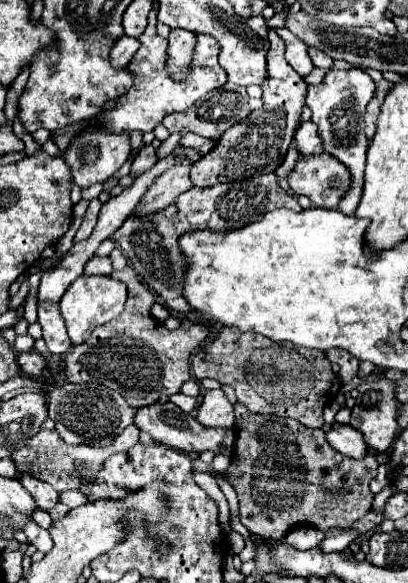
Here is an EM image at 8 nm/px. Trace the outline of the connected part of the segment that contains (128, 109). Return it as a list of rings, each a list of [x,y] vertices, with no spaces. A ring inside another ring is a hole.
[[[147,31],[137,37],[141,47],[139,51],[133,55],[131,63],[129,63],[129,73],[133,73],[133,85],[127,89],[125,95],[117,97],[117,105],[109,111],[101,111],[95,117],[89,117],[85,121],[79,121],[75,125],[67,125],[65,129],[59,129],[57,133],[51,133],[51,139],[55,141],[55,145],[59,147],[59,155],[65,153],[65,149],[69,147],[69,141],[81,133],[87,127],[93,125],[101,125],[107,133],[131,133],[131,131],[153,131],[163,117],[171,115],[171,113],[181,113],[187,111],[197,99],[201,99],[205,93],[219,89],[221,85],[227,83],[227,73],[225,69],[219,65],[217,57],[221,53],[221,47],[215,39],[211,39],[209,35],[197,35],[197,43],[193,49],[193,65],[187,73],[187,77],[183,81],[175,81],[171,77],[171,73],[165,69],[167,65],[167,41],[159,35],[149,37]]]

